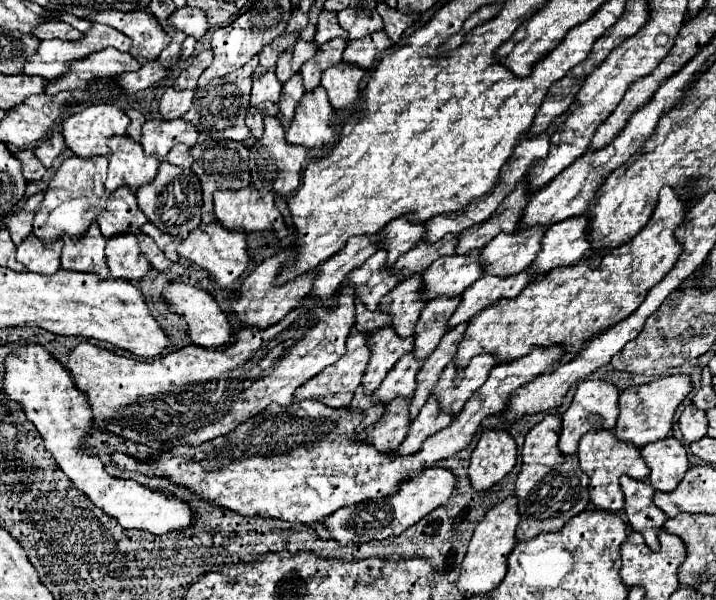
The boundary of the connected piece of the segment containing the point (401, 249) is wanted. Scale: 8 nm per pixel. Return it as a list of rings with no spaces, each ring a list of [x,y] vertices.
[[[409,217],[393,219],[381,231],[383,231],[381,247],[389,251],[387,265],[393,265],[399,259],[399,255],[403,255],[411,247],[415,247],[427,233],[425,223],[413,223]]]

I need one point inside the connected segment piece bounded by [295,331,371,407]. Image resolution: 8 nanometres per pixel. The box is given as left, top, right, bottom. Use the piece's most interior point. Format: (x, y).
(336, 385)

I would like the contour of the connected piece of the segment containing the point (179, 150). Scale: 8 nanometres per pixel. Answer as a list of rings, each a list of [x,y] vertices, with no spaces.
[[[175,145],[169,155],[167,155],[167,161],[171,165],[177,165],[177,167],[185,167],[189,169],[193,165],[193,157],[191,157],[191,149],[187,145]]]

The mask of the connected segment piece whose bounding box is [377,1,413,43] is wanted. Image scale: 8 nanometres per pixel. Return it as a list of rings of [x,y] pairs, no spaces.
[[[379,1],[379,3],[377,3],[377,11],[379,11],[379,15],[383,17],[385,33],[391,37],[391,41],[393,41],[393,43],[399,43],[401,35],[405,33],[405,29],[413,25],[413,17],[403,15],[403,13],[401,13],[401,11],[397,11],[397,9],[387,7],[383,1]]]

